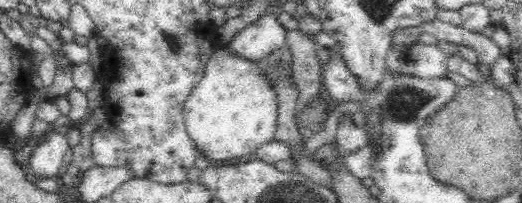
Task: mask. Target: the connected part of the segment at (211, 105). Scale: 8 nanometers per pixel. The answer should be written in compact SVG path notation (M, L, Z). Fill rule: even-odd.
M215 48L204 77L183 106L188 135L206 159L219 163L239 158L271 142L277 130L279 99L267 71L255 60L244 58L230 48Z

